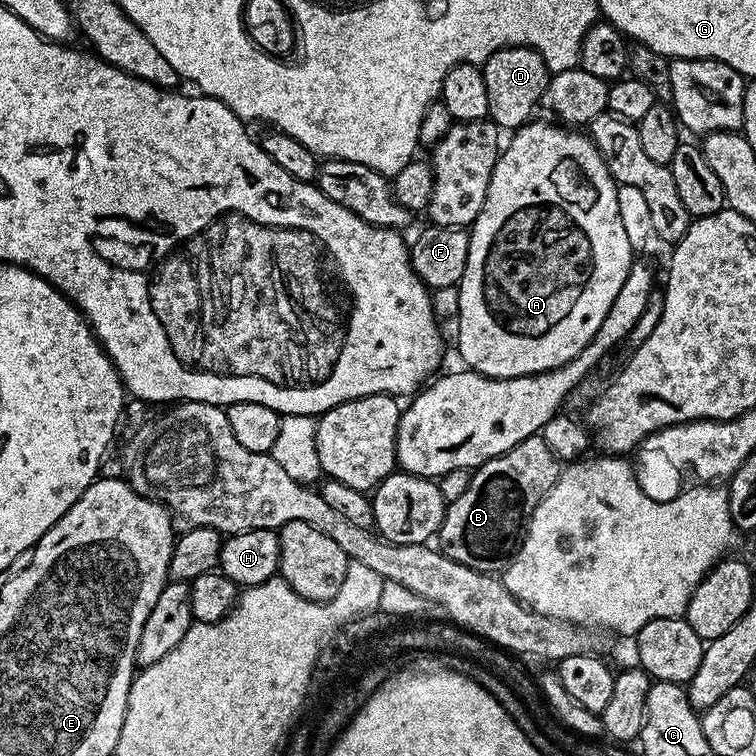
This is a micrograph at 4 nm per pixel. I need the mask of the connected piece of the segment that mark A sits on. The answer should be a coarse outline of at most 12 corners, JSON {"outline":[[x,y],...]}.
{"outline":[[591,136],[507,137],[458,285],[465,369],[561,368],[634,251]]}

